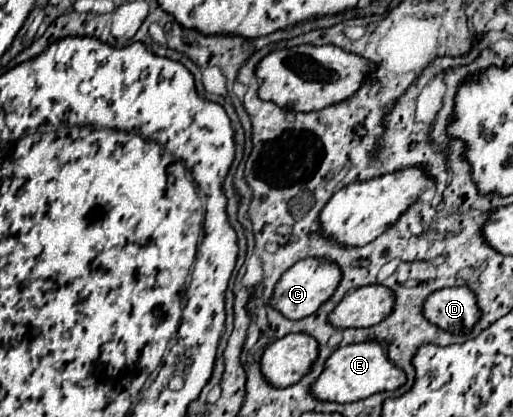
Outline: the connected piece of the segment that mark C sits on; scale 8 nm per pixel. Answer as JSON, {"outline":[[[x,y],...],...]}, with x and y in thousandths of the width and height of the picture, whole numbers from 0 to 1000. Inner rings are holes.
{"outline":[[[614,619],[587,624],[571,643],[563,643],[536,681],[524,734],[548,748],[563,767],[587,767],[595,758],[606,758],[653,700],[661,671],[665,671],[665,647],[657,633],[637,624],[614,624]]]}

